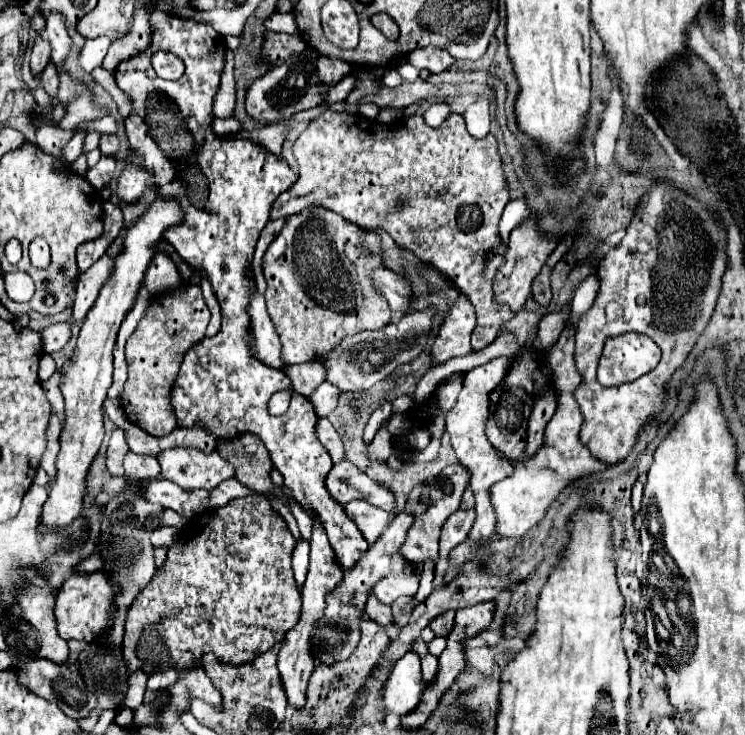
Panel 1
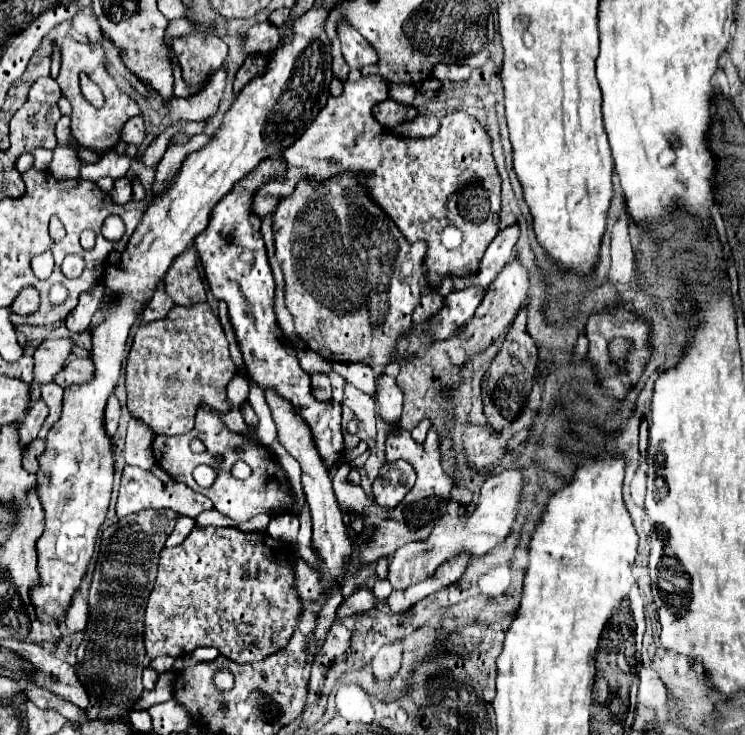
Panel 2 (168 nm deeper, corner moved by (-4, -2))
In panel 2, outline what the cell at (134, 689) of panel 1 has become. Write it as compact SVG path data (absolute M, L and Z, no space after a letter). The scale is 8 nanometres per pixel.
M160 656L160 658L150 660L150 666L152 666L156 672L164 672L164 670L172 670L174 662L176 662L176 660L174 660L172 656Z

